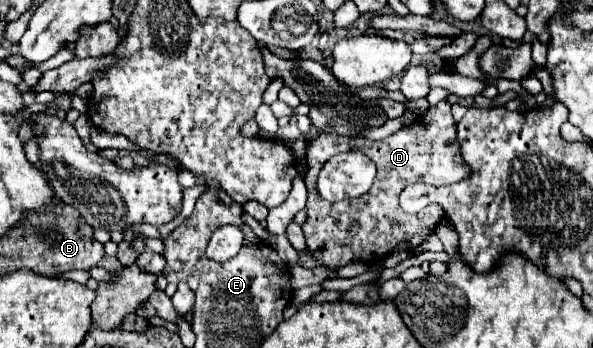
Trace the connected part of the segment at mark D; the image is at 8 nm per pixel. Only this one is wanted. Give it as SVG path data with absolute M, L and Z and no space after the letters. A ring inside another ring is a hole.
M446 101L430 107L416 123L400 129L398 133L382 141L370 141L370 139L360 139L360 137L350 141L338 135L334 137L318 135L318 139L314 139L306 151L306 159L308 159L306 213L308 213L308 219L302 227L308 247L312 249L312 255L300 253L300 263L308 269L316 265L328 265L328 267L338 269L354 261L376 263L396 249L412 251L414 247L418 247L426 239L428 229L430 232L434 231L444 218L444 210L438 204L431 204L418 214L410 215L400 209L398 197L402 189L410 183L426 183L426 185L440 187L440 185L452 185L468 177L468 167L460 161L460 149L456 143L458 143L456 123L452 119L450 105ZM344 145L346 145L346 151L350 149L350 151L360 151L368 155L378 167L378 175L368 194L357 199L328 203L320 195L312 193L312 189L314 189L318 171L330 159L332 149L334 153L342 153Z

